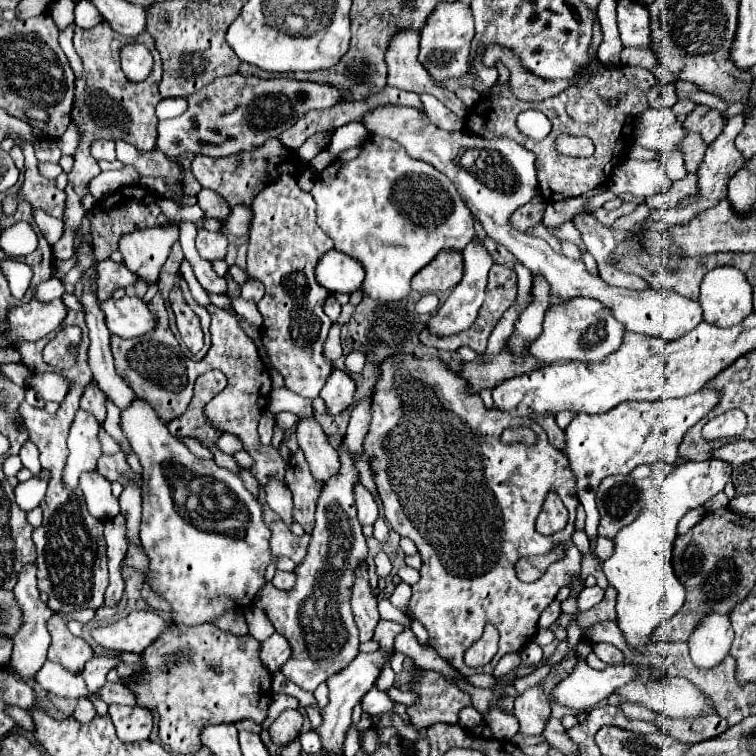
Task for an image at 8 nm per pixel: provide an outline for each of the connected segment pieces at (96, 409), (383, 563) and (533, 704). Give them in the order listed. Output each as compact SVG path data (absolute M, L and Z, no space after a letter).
M89 382L81 396L81 408L89 410L99 422L103 422L105 420L105 400L107 400L105 394L93 382Z
M379 552L375 559L376 573L379 575L380 579L378 582L378 588L383 592L385 590L385 578L390 574L392 565L389 557L384 552Z
M529 688L515 698L515 718L519 720L519 734L541 736L551 714L549 696L541 688Z

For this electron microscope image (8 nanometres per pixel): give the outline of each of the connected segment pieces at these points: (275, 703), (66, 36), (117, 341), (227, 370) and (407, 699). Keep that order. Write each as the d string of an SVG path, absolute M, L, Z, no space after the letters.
M275 694L271 704L269 704L269 714L263 722L263 728L269 728L273 724L273 720L287 708L299 708L299 700L295 696L289 696L289 694Z
M67 26L67 28L59 30L59 44L61 44L63 52L67 54L75 76L81 76L81 60L79 60L75 48L73 48L73 28L75 28L75 26Z
M159 292L157 296L159 296L159 326L153 332L139 338L125 340L125 338L111 336L111 350L113 350L117 374L137 392L137 396L149 400L157 416L165 424L169 424L169 420L175 420L187 410L193 396L193 384L197 376L203 372L203 366L195 360L189 360L181 350L179 342L175 340L169 328L167 304Z
M209 304L205 308L213 320L213 348L211 348L211 354L205 356L205 372L221 370L227 376L227 386L225 386L223 394L217 394L207 404L205 414L219 430L237 434L243 440L245 450L253 458L251 472L259 480L259 484L265 484L267 476L275 476L275 478L283 480L285 464L279 456L279 450L275 450L273 446L263 446L259 442L259 434L257 434L259 412L269 404L269 392L271 392L271 378L269 378L267 366L263 364L263 360L257 352L257 346L243 332L241 322L233 310L223 310L215 304Z
M391 686L391 688L387 690L387 694L393 696L393 698L395 698L399 704L403 704L403 706L411 706L411 704L417 702L417 692L411 692L411 690L399 690L399 688Z

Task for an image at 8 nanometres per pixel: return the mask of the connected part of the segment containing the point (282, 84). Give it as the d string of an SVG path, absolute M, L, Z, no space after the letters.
M225 76L209 82L205 88L195 92L193 96L187 96L189 108L173 120L161 120L157 128L157 150L161 150L165 156L177 160L181 152L195 152L205 156L229 156L237 154L241 150L251 150L255 146L261 146L267 138L279 136L285 132L291 124L295 124L305 112L309 110L325 110L341 102L341 88L333 88L331 84L317 84L317 82L301 82L291 78L273 78L273 80L261 80L255 76Z

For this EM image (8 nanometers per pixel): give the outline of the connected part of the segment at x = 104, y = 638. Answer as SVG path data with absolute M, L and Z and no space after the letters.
M131 612L129 616L93 630L93 638L113 652L141 654L165 628L173 628L171 620L163 620L155 612Z

